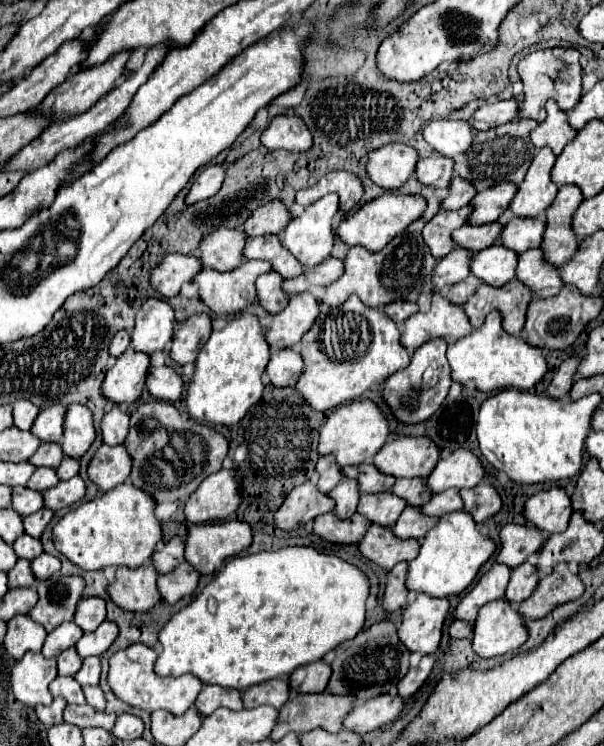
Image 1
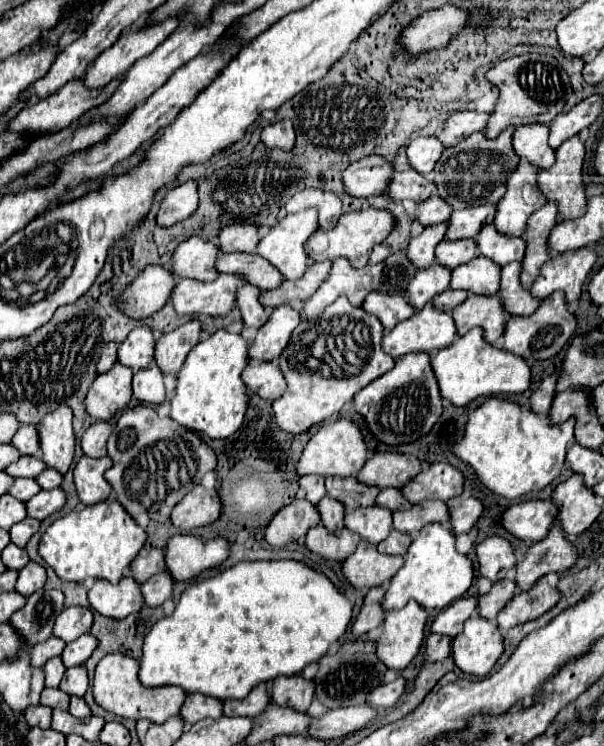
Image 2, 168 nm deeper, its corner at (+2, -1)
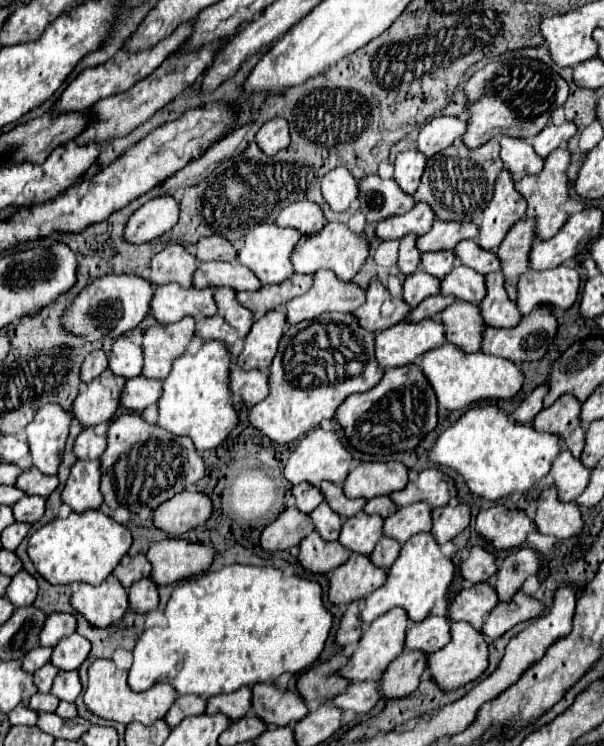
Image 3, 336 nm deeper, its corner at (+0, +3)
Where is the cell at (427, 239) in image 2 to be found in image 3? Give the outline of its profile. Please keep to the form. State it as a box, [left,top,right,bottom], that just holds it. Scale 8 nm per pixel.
[398,234,422,274]

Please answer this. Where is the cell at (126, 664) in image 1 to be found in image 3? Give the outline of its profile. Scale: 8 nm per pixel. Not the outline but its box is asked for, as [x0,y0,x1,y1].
[84,658,178,724]

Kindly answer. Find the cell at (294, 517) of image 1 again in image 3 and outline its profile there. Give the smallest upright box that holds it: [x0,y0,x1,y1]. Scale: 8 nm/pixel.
[260,508,314,550]

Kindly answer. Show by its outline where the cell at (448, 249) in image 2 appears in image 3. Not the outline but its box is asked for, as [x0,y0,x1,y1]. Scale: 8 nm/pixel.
[422,250,456,278]

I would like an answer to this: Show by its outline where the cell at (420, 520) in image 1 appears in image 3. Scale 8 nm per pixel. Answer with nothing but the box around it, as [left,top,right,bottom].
[372,538,400,566]

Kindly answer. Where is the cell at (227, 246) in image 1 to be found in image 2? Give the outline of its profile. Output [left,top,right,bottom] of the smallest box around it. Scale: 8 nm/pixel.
[170,238,218,282]

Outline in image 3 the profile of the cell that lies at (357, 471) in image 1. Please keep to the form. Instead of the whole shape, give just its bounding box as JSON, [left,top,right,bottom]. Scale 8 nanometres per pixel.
[320,482,368,518]

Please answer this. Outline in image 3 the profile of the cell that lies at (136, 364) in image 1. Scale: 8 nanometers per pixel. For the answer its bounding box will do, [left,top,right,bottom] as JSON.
[74,370,126,428]

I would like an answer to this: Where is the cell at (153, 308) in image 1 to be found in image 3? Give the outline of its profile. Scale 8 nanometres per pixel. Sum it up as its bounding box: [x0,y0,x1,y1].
[108,336,144,378]

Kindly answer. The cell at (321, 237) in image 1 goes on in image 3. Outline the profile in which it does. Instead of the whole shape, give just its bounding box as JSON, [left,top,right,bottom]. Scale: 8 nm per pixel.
[238,224,300,284]

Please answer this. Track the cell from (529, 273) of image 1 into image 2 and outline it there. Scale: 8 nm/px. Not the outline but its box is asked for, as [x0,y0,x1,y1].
[500,262,540,316]

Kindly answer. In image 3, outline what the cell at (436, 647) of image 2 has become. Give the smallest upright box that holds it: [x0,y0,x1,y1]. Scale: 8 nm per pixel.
[380,650,428,698]

